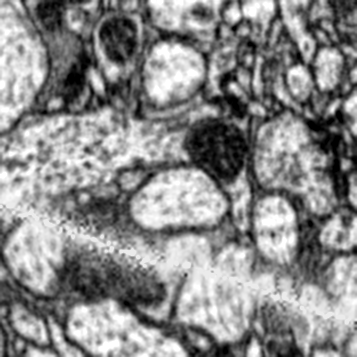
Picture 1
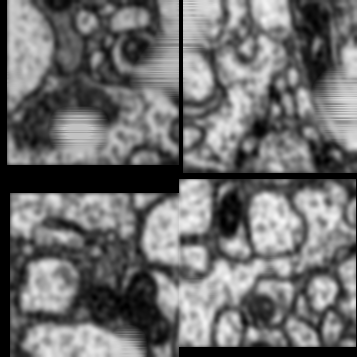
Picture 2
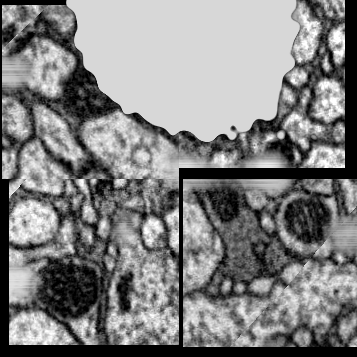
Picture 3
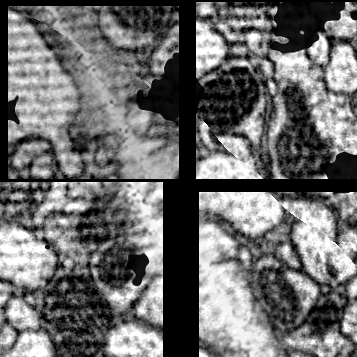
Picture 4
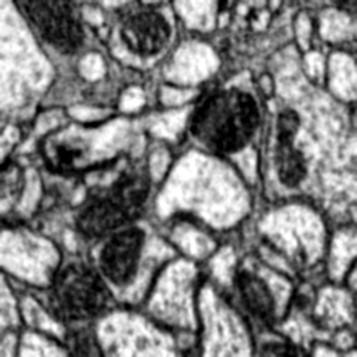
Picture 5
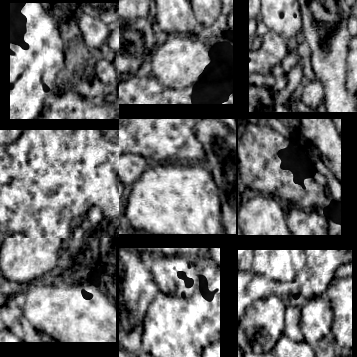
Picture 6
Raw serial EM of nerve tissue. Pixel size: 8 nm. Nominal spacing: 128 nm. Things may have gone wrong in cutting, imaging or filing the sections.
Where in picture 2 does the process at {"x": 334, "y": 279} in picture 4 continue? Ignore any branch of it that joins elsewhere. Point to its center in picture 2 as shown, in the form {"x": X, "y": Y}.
{"x": 275, "y": 229}

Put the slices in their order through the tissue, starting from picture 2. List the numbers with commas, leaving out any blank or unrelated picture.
2, 6, 1, 3, 5, 4

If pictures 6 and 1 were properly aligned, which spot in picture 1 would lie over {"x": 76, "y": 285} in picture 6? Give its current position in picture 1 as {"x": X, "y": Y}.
{"x": 94, "y": 304}

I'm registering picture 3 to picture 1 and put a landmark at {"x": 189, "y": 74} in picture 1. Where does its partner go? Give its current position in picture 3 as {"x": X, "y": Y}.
{"x": 42, "y": 230}

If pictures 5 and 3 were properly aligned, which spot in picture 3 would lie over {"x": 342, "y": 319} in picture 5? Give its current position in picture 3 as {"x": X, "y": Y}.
{"x": 338, "y": 113}

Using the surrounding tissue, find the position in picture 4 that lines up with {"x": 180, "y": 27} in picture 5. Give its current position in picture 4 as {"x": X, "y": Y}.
{"x": 171, "y": 17}

